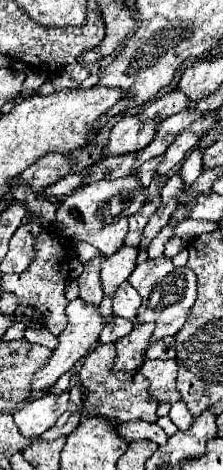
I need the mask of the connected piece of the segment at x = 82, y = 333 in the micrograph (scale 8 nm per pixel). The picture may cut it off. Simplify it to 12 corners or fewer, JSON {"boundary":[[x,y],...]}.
{"boundary":[[68,304],[58,348],[34,374],[30,394],[50,390],[106,326],[98,308]]}

